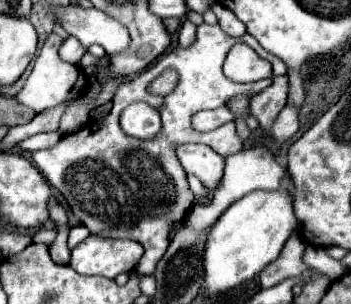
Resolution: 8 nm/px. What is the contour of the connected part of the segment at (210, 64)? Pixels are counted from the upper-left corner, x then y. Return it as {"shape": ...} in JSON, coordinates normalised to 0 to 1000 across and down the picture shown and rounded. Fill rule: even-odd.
{"shape":[[[575,76],[558,102],[558,135],[541,155],[501,155],[496,168],[462,181],[427,227],[399,240],[387,260],[336,280],[319,339],[319,372],[268,418],[251,405],[222,438],[177,451],[154,484],[114,490],[91,503],[91,523],[125,589],[160,615],[182,655],[194,661],[211,714],[279,780],[319,780],[319,786],[382,786],[410,813],[410,839],[387,872],[399,905],[439,905],[439,878],[450,852],[473,832],[484,806],[484,760],[513,727],[524,727],[536,688],[553,674],[558,648],[536,615],[524,556],[501,516],[501,484],[536,464],[581,470],[604,484],[632,516],[678,503],[689,490],[689,464],[672,438],[672,405],[638,405],[632,418],[598,438],[564,438],[541,418],[541,391],[553,372],[575,359],[621,359],[644,352],[644,339],[667,319],[701,313],[718,326],[741,299],[775,280],[775,260],[746,260],[729,273],[667,273],[632,240],[632,207],[661,148],[701,141],[712,148],[746,194],[769,201],[786,247],[815,247],[821,220],[792,194],[775,188],[718,115],[655,122],[644,115],[627,82],[587,82]],[[496,227],[507,240],[507,280],[473,319],[427,313],[422,280],[462,247],[462,234]],[[422,332],[439,345],[462,378],[462,424],[433,457],[382,457],[353,444],[336,391],[373,336]]]}

